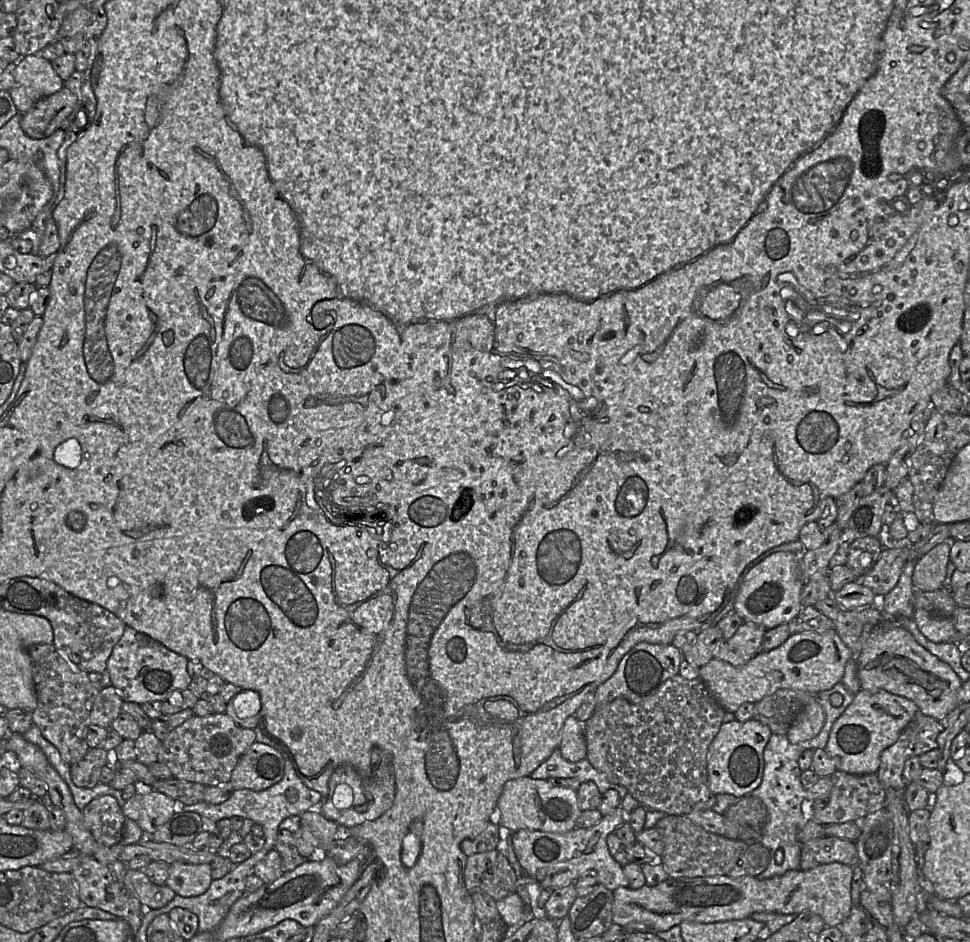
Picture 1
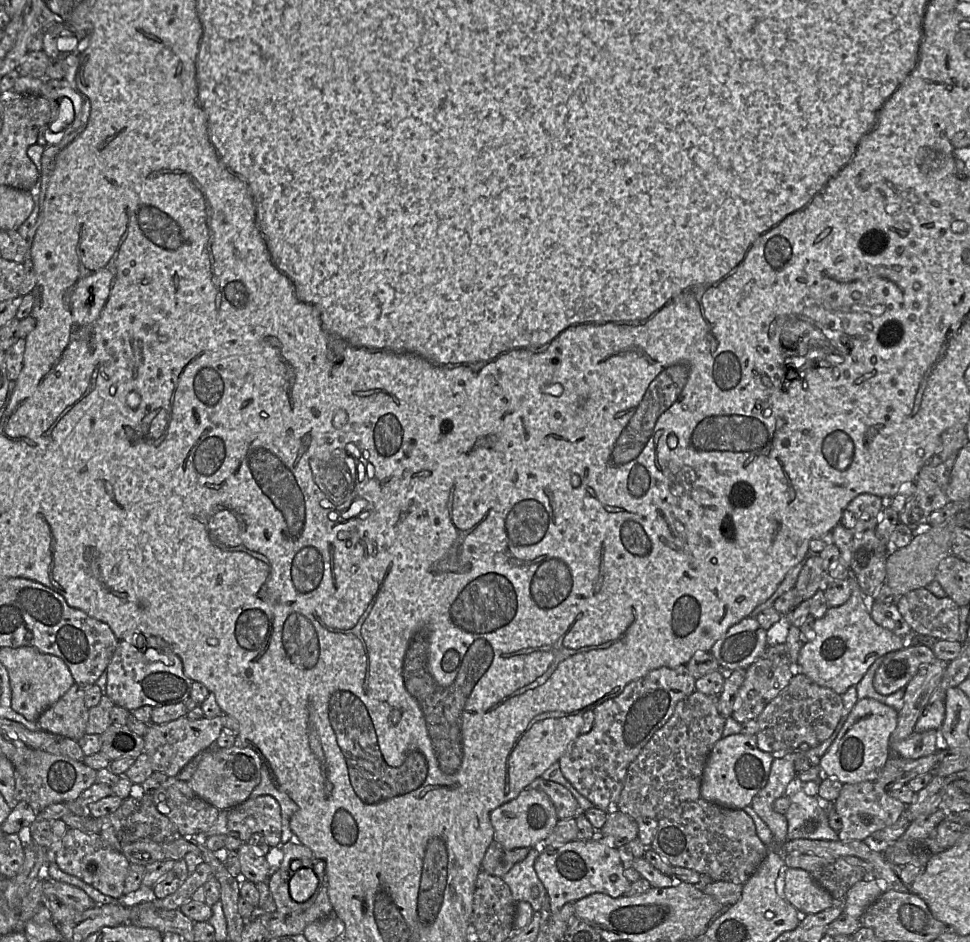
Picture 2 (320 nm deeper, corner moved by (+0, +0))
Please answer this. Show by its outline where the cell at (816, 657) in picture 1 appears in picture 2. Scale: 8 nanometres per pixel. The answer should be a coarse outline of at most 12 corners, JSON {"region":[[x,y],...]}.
{"region":[[852,575],[849,599],[814,621],[798,671],[843,695],[906,647],[878,625]]}

